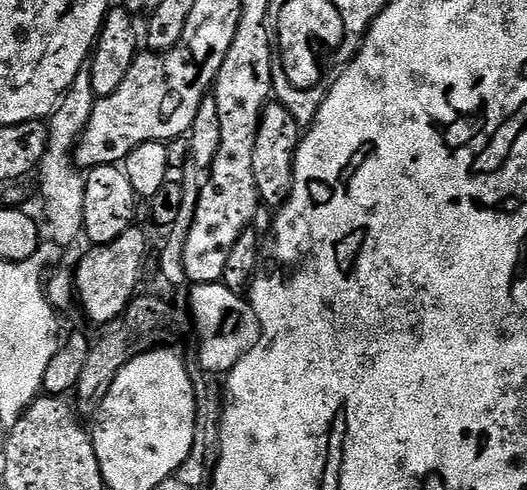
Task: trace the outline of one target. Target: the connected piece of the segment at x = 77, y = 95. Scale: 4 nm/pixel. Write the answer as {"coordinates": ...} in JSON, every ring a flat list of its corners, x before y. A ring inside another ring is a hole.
{"coordinates":[[86,65,79,71,75,81,72,82,68,93,58,103,57,110,53,114,53,122,55,121,53,140,50,140,44,157,41,159,41,164,37,170,37,178,39,177,41,193,45,199,45,211,47,213,47,227,45,223,45,231,59,245,69,245,77,237,80,238,84,228,84,219,82,217,83,201,85,200,85,178,84,174,73,164,73,152,76,148,76,143,82,132,85,131,86,123,90,120,90,115,93,112,97,96,94,93,91,85,91,71]]}

